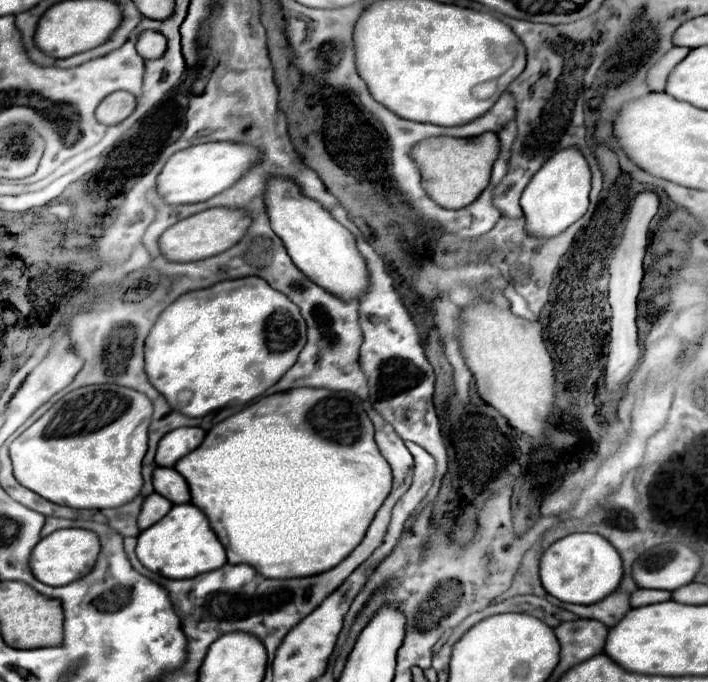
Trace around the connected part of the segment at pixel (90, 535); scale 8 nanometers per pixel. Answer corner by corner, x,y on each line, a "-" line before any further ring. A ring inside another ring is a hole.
71,528
71,530
57,530
53,534
49,534
47,538
43,538
31,554
31,572
35,574
35,578
47,586
65,586
71,584
75,580
79,580
81,576
87,576
87,572
91,572
91,568
95,566
95,560
101,552
101,542
99,536
91,530
81,530
81,528

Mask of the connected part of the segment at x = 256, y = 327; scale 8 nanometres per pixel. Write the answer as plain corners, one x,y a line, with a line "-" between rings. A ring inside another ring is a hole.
257,276
225,280
205,290
187,292
163,310
145,340
145,372
173,410
199,418
227,402
247,404
271,388
295,364
305,346
305,330
299,308
265,280

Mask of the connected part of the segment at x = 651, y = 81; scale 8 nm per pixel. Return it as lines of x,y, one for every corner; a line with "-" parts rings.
671,48
649,72
649,78
647,78
647,84
653,92
665,92
665,84
667,84
667,78
671,74
671,70
691,52
691,48

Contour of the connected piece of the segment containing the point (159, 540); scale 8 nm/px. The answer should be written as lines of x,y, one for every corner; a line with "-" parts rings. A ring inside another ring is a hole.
177,504
173,506
165,518
161,518
151,528
143,530
137,536
137,558
139,562
165,578
193,578
203,572
211,572
221,568
227,558
225,550
209,526
207,516
193,504

